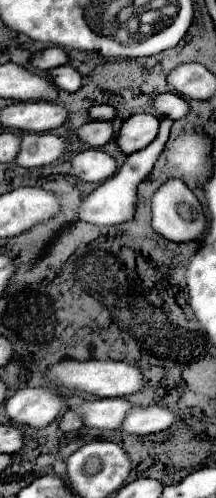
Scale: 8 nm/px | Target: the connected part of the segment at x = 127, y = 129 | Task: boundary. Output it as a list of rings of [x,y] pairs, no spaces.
[[[134,114],[130,116],[124,126],[120,128],[120,134],[116,138],[116,144],[124,154],[138,152],[146,148],[154,138],[158,136],[160,120],[152,114]]]

